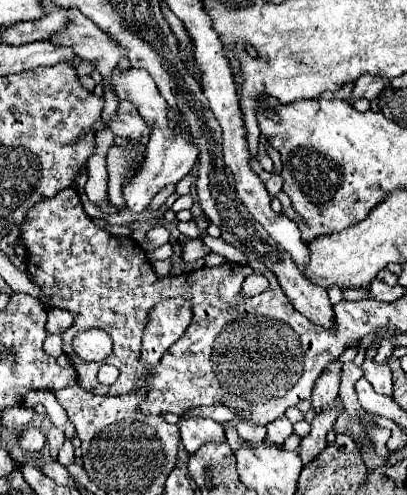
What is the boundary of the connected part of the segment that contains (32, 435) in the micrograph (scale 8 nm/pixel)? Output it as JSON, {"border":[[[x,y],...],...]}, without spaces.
{"border":[[[28,427],[26,431],[18,433],[18,439],[20,439],[20,447],[26,449],[26,451],[30,451],[30,453],[38,453],[46,445],[44,433],[38,431],[38,429],[34,429],[34,427]]]}

